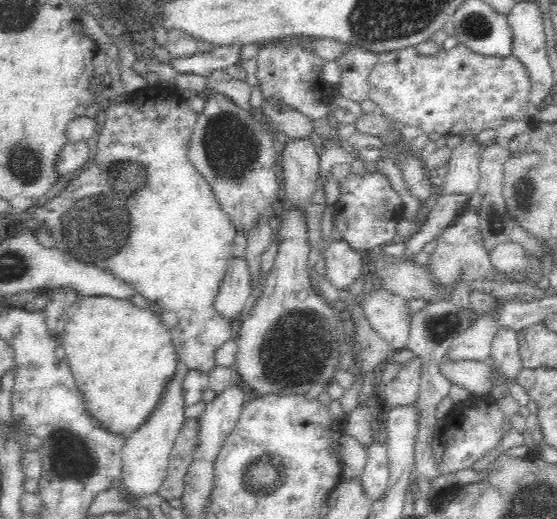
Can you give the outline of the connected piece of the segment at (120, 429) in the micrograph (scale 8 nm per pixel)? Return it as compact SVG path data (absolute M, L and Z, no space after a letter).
M79 296L67 310L68 322L61 336L68 363L80 388L87 412L111 434L128 438L144 426L163 401L181 367L179 356L161 320L148 308L111 296Z

